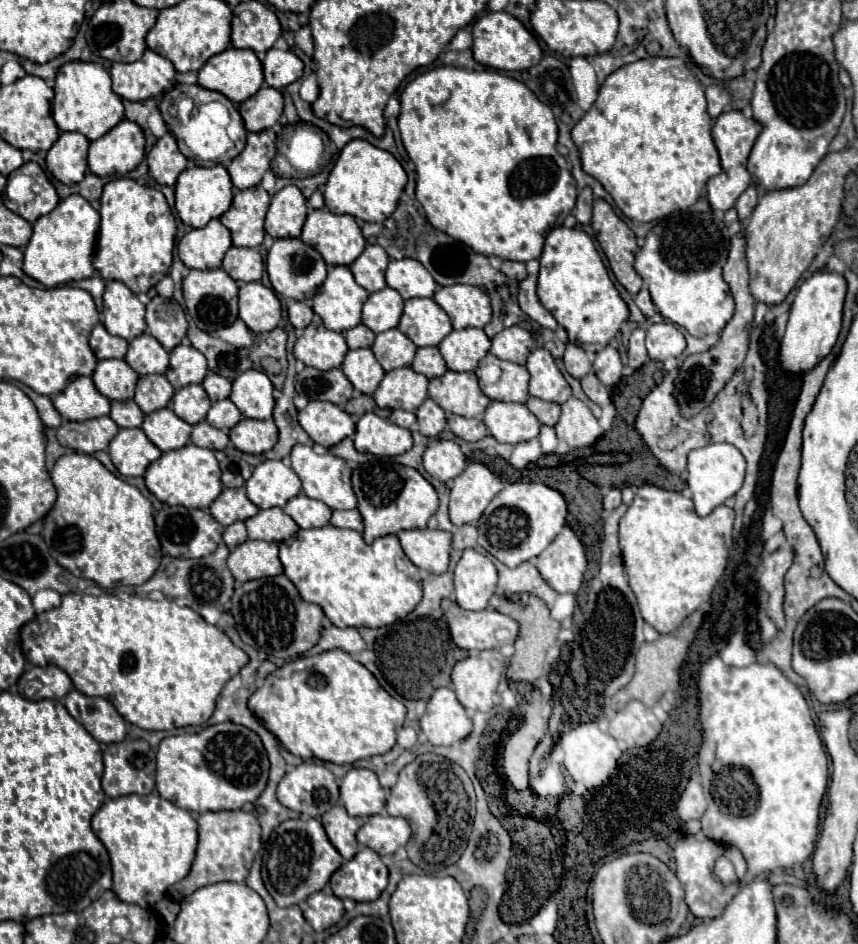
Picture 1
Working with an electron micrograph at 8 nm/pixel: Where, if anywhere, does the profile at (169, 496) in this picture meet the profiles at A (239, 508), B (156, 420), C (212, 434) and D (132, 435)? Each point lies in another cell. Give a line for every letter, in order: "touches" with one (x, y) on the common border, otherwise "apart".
A: touches (215, 499)
B: touches (177, 448)
C: touches (203, 446)
D: touches (152, 462)

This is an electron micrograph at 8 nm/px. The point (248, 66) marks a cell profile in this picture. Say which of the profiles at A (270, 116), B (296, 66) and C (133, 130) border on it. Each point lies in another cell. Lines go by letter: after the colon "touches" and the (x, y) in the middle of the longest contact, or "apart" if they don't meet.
A: touches (251, 95)
B: touches (262, 73)
C: apart

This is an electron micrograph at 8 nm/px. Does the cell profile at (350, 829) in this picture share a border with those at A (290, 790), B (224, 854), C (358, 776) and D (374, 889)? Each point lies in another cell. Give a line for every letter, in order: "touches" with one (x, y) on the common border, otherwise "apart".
A: touches (328, 810)
B: apart
C: touches (350, 814)
D: touches (353, 855)

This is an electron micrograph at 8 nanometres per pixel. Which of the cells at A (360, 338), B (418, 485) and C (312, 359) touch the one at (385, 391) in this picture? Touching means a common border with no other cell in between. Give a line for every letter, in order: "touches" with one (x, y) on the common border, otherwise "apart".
A: apart
B: apart
C: apart

